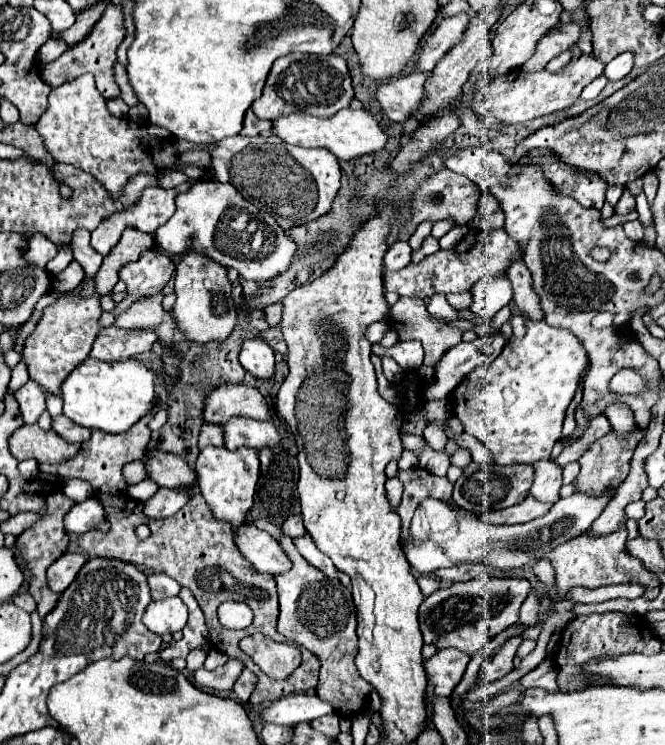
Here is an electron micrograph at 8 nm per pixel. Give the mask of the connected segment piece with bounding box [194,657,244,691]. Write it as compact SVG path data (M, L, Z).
M230 657L226 665L214 669L214 671L206 671L206 669L196 669L194 671L194 679L196 683L210 687L210 689L218 689L218 691L228 691L232 689L234 681L238 679L238 675L244 671L244 663Z

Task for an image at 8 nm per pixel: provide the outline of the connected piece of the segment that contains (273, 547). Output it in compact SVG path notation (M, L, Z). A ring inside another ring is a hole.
M254 525L240 527L240 535L236 537L236 547L260 573L276 577L292 569L292 561L280 547L278 539L274 539L268 531L262 531Z

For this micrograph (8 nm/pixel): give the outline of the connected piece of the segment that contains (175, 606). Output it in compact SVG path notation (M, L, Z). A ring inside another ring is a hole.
M180 597L152 601L148 611L144 613L144 625L156 635L182 631L186 619L188 619L188 609Z

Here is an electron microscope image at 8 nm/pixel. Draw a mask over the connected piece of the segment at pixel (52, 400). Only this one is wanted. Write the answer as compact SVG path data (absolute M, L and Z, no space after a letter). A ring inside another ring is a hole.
M47 394L46 405L48 412L53 418L63 414L62 412L63 400L61 396Z

